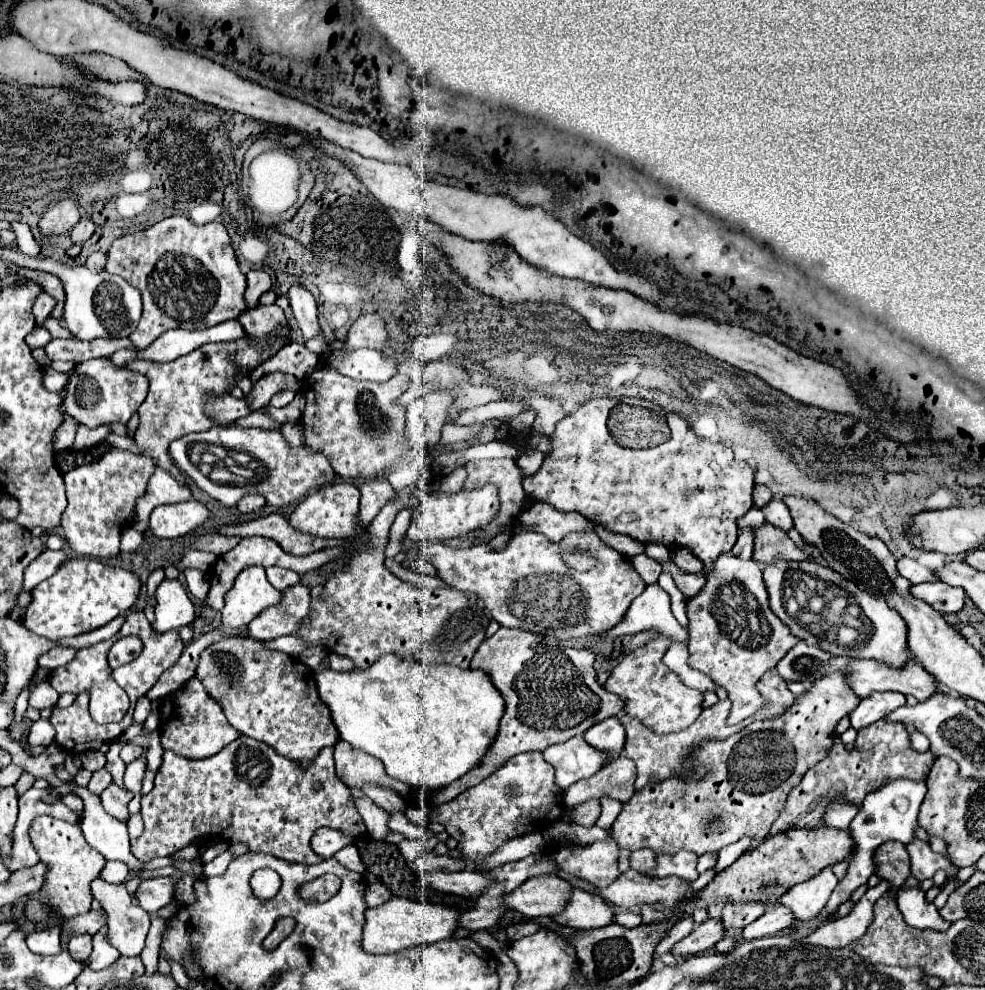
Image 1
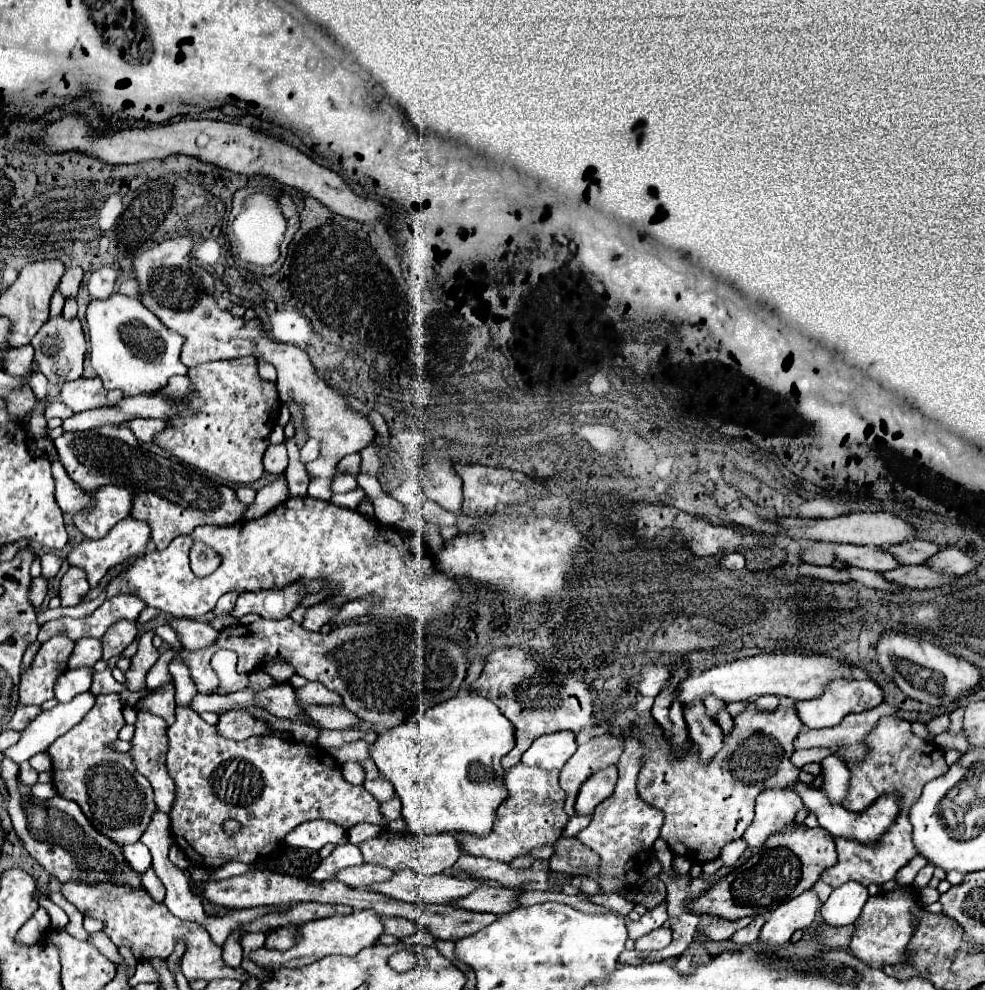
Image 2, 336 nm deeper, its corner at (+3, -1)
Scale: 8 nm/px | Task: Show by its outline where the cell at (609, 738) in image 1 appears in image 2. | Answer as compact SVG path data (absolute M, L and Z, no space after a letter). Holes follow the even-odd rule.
M606 767L602 771L596 771L582 783L578 799L576 799L576 815L588 815L594 811L598 803L602 803L606 797L612 795L614 785L618 779L618 769L616 767Z

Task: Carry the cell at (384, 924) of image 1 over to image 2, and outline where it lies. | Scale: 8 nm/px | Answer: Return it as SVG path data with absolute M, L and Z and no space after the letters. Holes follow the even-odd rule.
M362 909L362 911L352 911L350 915L334 915L334 917L302 923L300 931L302 931L302 939L292 949L280 953L274 949L270 951L266 947L260 947L256 953L252 953L254 963L264 969L276 969L276 967L304 967L326 955L354 957L358 951L374 945L380 939L380 935L384 933L384 925L382 925L382 917L378 917L376 911Z

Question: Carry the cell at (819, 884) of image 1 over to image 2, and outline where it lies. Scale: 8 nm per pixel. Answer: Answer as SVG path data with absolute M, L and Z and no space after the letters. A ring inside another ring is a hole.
M814 889L804 891L802 895L782 903L772 911L770 919L764 923L760 931L760 939L776 945L786 943L794 931L806 929L808 925L814 923L818 909L820 909L820 901L816 891Z

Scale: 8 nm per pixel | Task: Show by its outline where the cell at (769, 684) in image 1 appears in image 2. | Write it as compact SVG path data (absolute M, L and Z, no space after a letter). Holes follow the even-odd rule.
M614 735L594 737L588 743L580 745L578 751L568 759L568 763L560 771L560 787L566 791L564 811L574 815L574 801L580 785L596 771L606 765L616 765L624 751L624 743Z

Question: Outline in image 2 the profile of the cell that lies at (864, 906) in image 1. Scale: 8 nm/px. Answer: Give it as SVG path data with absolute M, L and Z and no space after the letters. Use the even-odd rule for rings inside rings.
M898 889L888 893L878 893L874 897L868 897L858 921L854 923L854 935L850 939L848 949L862 961L870 965L890 965L890 963L902 963L904 951L910 941L910 935L914 931L914 915L910 915L912 905L916 903L916 891L912 889Z

